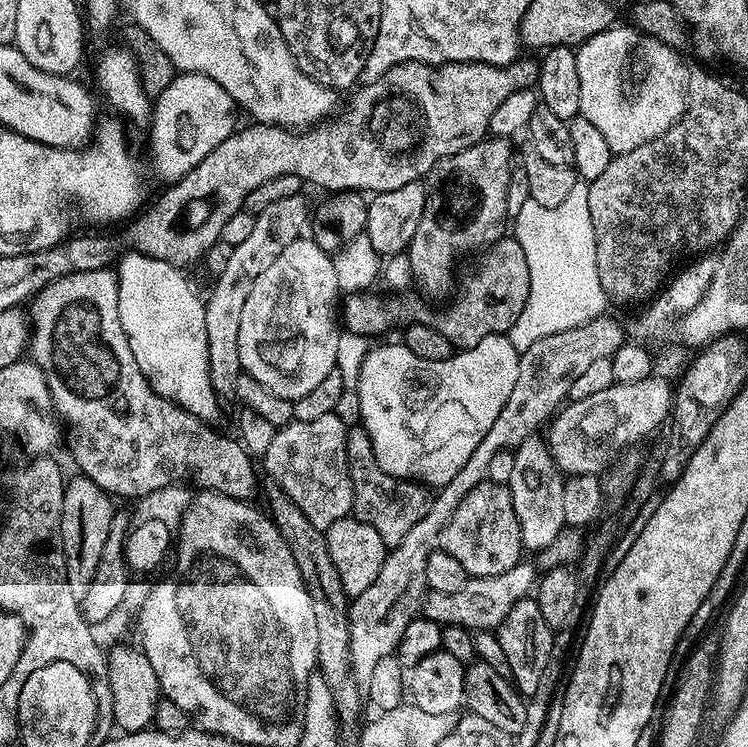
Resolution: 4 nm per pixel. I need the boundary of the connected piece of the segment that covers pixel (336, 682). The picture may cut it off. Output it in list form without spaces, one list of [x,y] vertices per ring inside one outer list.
[[[269,483],[268,487],[268,508],[267,511],[272,517],[273,524],[282,534],[290,554],[294,554],[294,566],[298,566],[298,574],[302,574],[302,582],[310,594],[310,602],[314,606],[314,626],[318,630],[318,674],[323,677],[326,686],[330,686],[330,694],[336,707],[336,718],[341,729],[347,730],[355,726],[360,716],[360,700],[362,704],[362,694],[359,685],[356,685],[352,677],[352,667],[350,666],[350,620],[348,618],[348,606],[350,598],[346,590],[342,590],[342,578],[338,578],[338,569],[334,566],[334,558],[330,558],[330,546],[327,535],[298,506],[294,506],[292,499],[284,493],[276,484]]]

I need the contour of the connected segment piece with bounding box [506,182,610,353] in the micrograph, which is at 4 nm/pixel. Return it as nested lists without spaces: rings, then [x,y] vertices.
[[[578,182],[570,194],[566,194],[558,206],[538,206],[532,199],[523,203],[522,210],[514,217],[516,232],[514,239],[522,246],[522,254],[526,254],[526,266],[530,266],[530,294],[522,314],[518,314],[518,322],[506,333],[508,340],[517,352],[525,352],[534,342],[546,338],[550,334],[558,334],[562,330],[570,330],[574,326],[582,326],[595,316],[605,315],[610,301],[602,290],[602,282],[598,282],[598,258],[596,257],[596,239],[594,238],[594,222],[590,222],[590,202],[588,201],[588,184]]]

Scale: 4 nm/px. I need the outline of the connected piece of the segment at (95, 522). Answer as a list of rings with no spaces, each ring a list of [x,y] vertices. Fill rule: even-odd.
[[[76,474],[73,480],[71,477],[64,485],[60,537],[66,558],[66,578],[70,582],[70,590],[77,598],[82,598],[88,593],[94,570],[98,570],[98,558],[102,558],[102,546],[106,546],[106,534],[110,534],[112,525],[112,504],[113,497],[103,492],[89,476]]]

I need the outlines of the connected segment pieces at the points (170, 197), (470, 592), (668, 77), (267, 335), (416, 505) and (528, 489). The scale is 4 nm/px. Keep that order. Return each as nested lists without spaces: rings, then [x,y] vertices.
[[[517,58],[512,63],[503,64],[502,66],[494,66],[493,64],[442,64],[437,66],[434,64],[423,64],[422,62],[399,64],[390,70],[386,70],[386,74],[361,83],[351,93],[353,96],[349,98],[348,105],[344,108],[344,113],[342,113],[342,108],[339,115],[329,119],[327,122],[321,122],[307,130],[289,130],[287,128],[279,128],[273,124],[257,124],[252,122],[249,123],[249,128],[242,129],[243,127],[241,127],[239,130],[233,131],[232,135],[227,136],[218,146],[214,146],[214,150],[210,150],[210,154],[206,154],[206,158],[202,158],[202,162],[198,162],[198,166],[194,166],[181,180],[169,183],[165,187],[168,189],[148,209],[145,207],[139,215],[129,219],[123,225],[123,228],[125,228],[124,233],[120,236],[120,240],[125,244],[125,249],[128,252],[140,252],[143,256],[158,258],[162,262],[173,264],[176,268],[184,270],[187,269],[187,264],[194,263],[195,260],[206,255],[212,247],[217,246],[222,234],[222,226],[226,226],[226,222],[228,219],[234,218],[234,214],[241,212],[246,202],[246,194],[250,194],[250,190],[255,190],[256,187],[262,186],[262,182],[270,182],[270,178],[282,178],[282,174],[294,174],[305,185],[313,184],[316,188],[329,188],[327,191],[332,194],[337,192],[375,194],[377,192],[385,192],[386,190],[398,190],[398,186],[406,186],[406,182],[414,182],[415,180],[423,181],[427,177],[429,170],[439,160],[458,154],[462,150],[474,146],[478,141],[485,139],[489,135],[488,127],[490,126],[490,118],[494,115],[494,110],[498,110],[498,105],[509,94],[514,94],[514,90],[535,89],[536,80],[539,76],[540,65],[535,59],[523,60],[523,58]]]
[[[521,562],[506,570],[506,574],[470,578],[466,586],[462,586],[462,590],[454,594],[429,591],[424,598],[422,615],[441,626],[453,624],[469,630],[496,630],[506,618],[506,614],[510,614],[513,606],[537,587],[537,581],[538,572],[527,562]]]
[[[620,27],[594,34],[594,38],[575,49],[580,115],[602,133],[613,154],[634,150],[634,146],[658,138],[676,124],[688,102],[690,75],[677,49],[637,28]]]
[[[299,238],[290,243],[266,270],[258,274],[242,309],[238,356],[246,375],[262,382],[262,386],[274,395],[295,402],[302,398],[302,394],[310,394],[326,374],[337,371],[342,328],[338,323],[336,296],[339,297],[341,292],[335,262],[329,253],[324,252],[312,238]]]
[[[363,426],[349,427],[346,434],[346,458],[354,490],[352,512],[356,519],[366,522],[366,526],[376,531],[378,538],[382,538],[388,548],[398,546],[398,542],[406,538],[407,532],[428,516],[429,489],[414,480],[399,480],[396,476],[386,474],[386,470],[378,466],[378,458],[374,458],[370,434],[366,434]]]
[[[539,435],[523,440],[513,451],[514,470],[507,482],[514,514],[522,530],[522,542],[530,553],[543,553],[565,531],[565,505],[562,499],[565,477],[552,457],[547,443]]]

